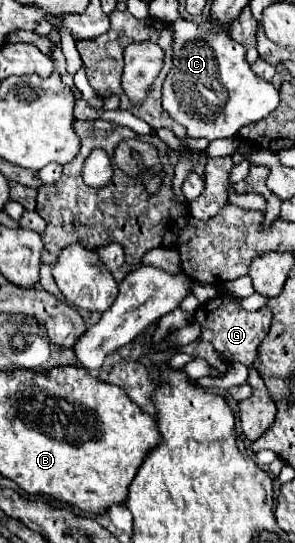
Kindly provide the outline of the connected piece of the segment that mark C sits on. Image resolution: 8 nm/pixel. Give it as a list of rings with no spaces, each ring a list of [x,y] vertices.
[[[176,21],[172,23],[174,31],[174,65],[164,81],[164,93],[162,93],[162,107],[180,123],[184,125],[186,133],[192,139],[226,139],[236,137],[236,133],[266,115],[270,115],[278,105],[278,91],[272,83],[266,83],[262,79],[256,79],[250,65],[246,63],[246,51],[228,37],[226,31],[214,33],[208,23],[190,23],[190,21]]]

